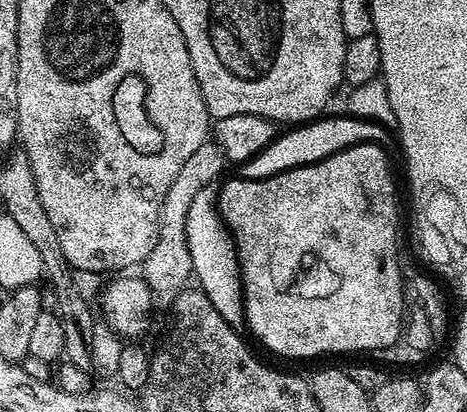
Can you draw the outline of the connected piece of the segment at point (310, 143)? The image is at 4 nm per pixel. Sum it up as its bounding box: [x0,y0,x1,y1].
[240,115,391,179]

